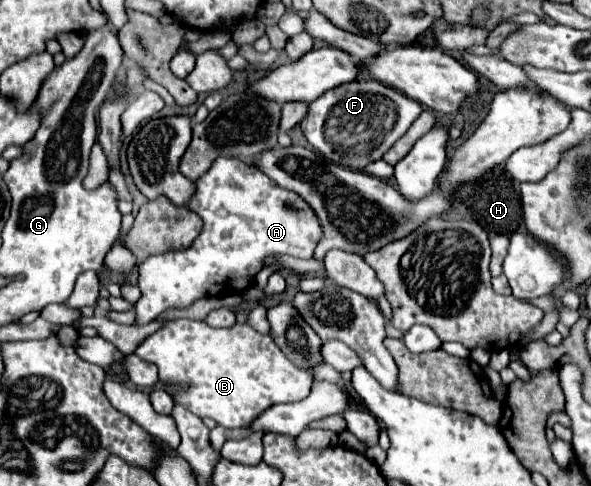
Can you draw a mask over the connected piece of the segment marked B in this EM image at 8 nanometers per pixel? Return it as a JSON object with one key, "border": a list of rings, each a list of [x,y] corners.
{"border":[[[172,320],[166,322],[160,330],[150,334],[136,350],[142,360],[152,362],[160,370],[160,378],[166,382],[172,382],[176,386],[182,386],[186,382],[186,390],[182,388],[182,394],[176,390],[168,390],[174,400],[180,404],[186,404],[190,412],[196,416],[208,416],[214,418],[224,428],[242,428],[250,426],[266,408],[282,402],[296,402],[308,396],[312,386],[312,376],[292,364],[284,352],[274,344],[270,336],[262,336],[260,332],[254,332],[248,324],[234,324],[230,328],[212,328],[206,322],[194,322],[194,320]]]}

